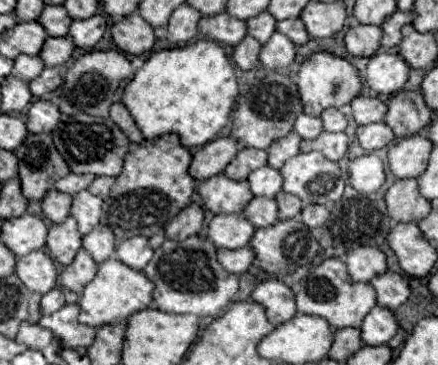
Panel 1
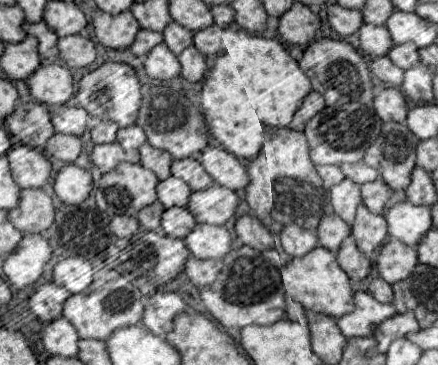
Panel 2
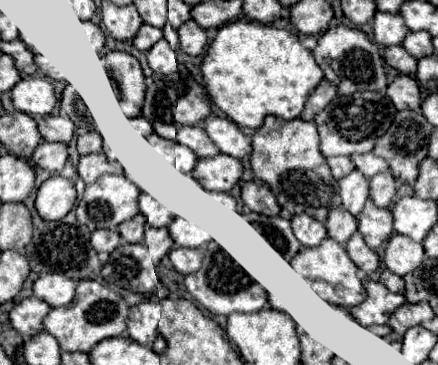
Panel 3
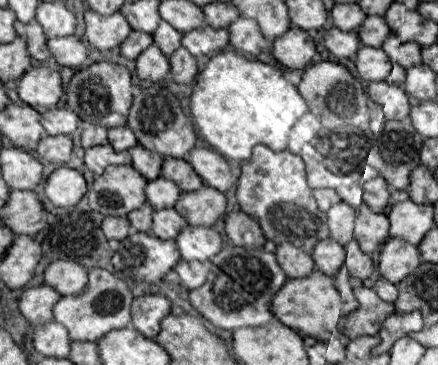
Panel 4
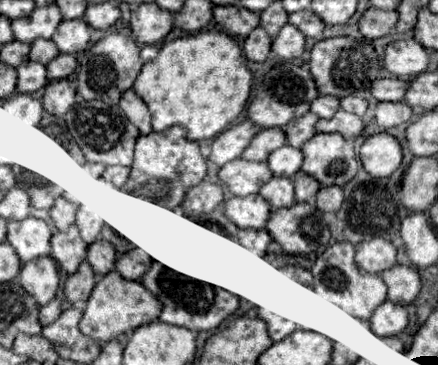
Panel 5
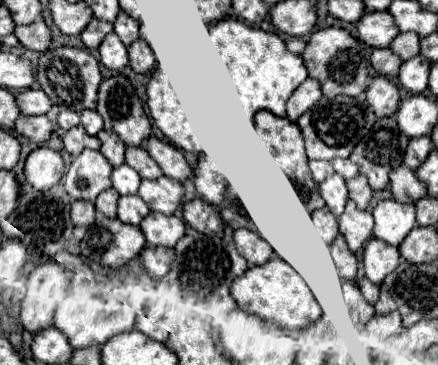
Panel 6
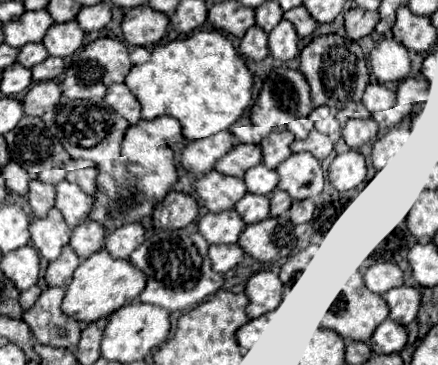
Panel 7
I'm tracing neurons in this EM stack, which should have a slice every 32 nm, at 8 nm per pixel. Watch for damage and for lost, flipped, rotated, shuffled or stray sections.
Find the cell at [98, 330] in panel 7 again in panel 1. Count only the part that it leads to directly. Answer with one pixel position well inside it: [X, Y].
[104, 352]

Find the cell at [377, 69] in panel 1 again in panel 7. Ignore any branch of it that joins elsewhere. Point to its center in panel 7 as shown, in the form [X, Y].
[388, 61]

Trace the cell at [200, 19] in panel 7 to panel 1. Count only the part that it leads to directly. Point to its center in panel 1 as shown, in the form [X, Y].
[181, 26]

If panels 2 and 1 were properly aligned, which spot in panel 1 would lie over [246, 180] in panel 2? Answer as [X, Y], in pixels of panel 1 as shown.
[194, 169]

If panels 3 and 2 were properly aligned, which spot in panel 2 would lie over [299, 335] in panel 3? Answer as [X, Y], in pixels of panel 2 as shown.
[308, 324]

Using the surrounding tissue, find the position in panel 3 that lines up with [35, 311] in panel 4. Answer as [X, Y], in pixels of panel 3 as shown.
[24, 324]

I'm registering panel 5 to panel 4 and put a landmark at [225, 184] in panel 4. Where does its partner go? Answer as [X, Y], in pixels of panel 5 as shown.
[216, 159]

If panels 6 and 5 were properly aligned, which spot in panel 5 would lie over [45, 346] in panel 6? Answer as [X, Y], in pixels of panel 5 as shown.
[395, 318]

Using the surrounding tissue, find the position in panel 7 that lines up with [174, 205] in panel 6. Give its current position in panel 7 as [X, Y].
[205, 202]

